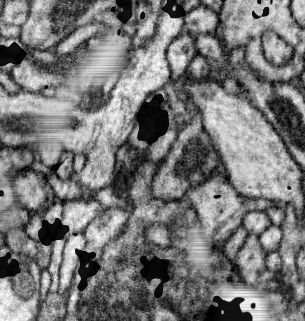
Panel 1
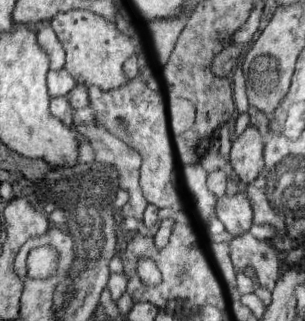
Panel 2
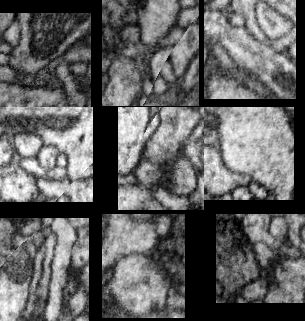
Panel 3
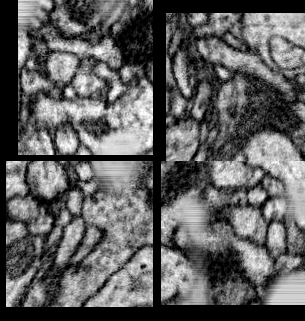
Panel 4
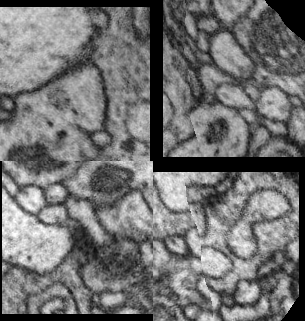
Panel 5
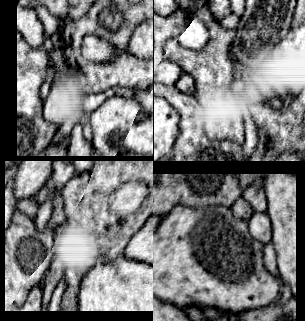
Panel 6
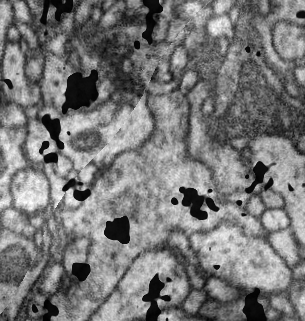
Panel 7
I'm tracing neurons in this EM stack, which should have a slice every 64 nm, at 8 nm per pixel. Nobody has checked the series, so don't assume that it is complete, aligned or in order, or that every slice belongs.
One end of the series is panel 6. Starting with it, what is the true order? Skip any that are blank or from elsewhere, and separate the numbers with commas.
6, 5, 2, 7, 4, 3, 1

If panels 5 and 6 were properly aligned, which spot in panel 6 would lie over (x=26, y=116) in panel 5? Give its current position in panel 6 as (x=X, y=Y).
(x=183, y=284)

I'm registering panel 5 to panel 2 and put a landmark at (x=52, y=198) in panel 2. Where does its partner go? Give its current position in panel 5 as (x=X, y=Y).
(x=90, y=292)

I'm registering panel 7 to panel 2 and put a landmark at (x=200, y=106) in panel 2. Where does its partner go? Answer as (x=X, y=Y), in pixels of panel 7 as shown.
(x=101, y=214)

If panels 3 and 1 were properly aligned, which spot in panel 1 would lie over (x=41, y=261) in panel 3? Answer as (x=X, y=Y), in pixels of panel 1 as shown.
(x=46, y=270)

